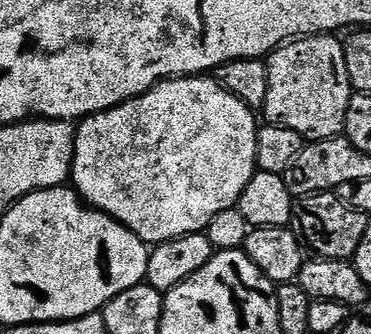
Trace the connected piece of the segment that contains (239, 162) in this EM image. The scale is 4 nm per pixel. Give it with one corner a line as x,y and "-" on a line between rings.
197,75
194,77
171,77
169,81
160,81
154,88
148,89
141,97
135,97
129,101
123,101
118,107
113,109
107,109
101,113
92,113
90,116
83,118
76,125
76,146
74,147
74,159
72,160
72,175
70,178
71,184
74,186
77,193
84,198
87,204
91,205
92,208
100,210
100,212
110,215
118,223
125,225
127,229
134,235
138,235
138,239
142,239
144,244
149,247
155,247
166,243
170,239
178,239
182,235
190,235
191,233
203,233
208,228
210,219
214,219
214,215
220,214
222,211
227,209
234,209
239,206
240,196
242,191
246,191
246,183
250,183
250,179
257,173
256,167
256,130
258,128
258,117
257,114
249,107
246,103
242,103
242,99
238,99
234,95
230,95
230,91
223,89
220,84
208,75

